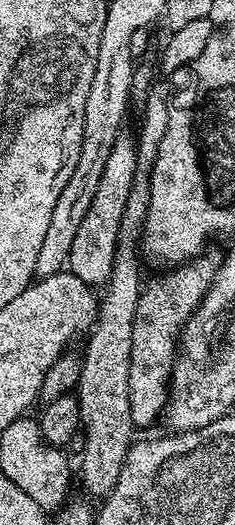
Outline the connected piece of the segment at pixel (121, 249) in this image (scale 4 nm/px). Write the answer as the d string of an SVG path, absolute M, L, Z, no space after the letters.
M160 84L150 88L149 96L142 111L141 132L137 132L137 163L135 164L135 180L131 180L131 193L127 195L127 208L123 208L123 220L119 220L119 236L115 248L115 264L107 276L109 287L99 298L97 320L88 331L89 343L85 346L81 359L81 375L75 389L75 397L81 409L81 430L85 434L85 451L81 454L81 478L85 481L85 490L90 499L104 500L115 488L119 480L119 472L123 472L123 460L127 460L127 452L135 441L135 427L131 420L131 396L129 395L129 369L131 368L131 328L135 328L135 308L141 299L143 278L141 282L141 235L145 232L145 221L151 204L151 172L155 164L155 156L159 156L159 144L163 144L163 132L167 132L169 119L169 98L167 90Z

